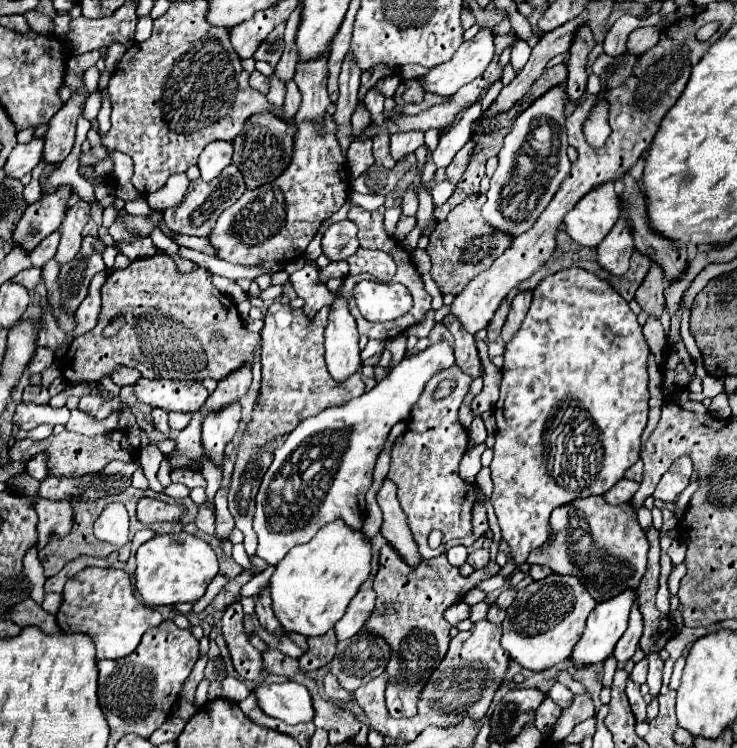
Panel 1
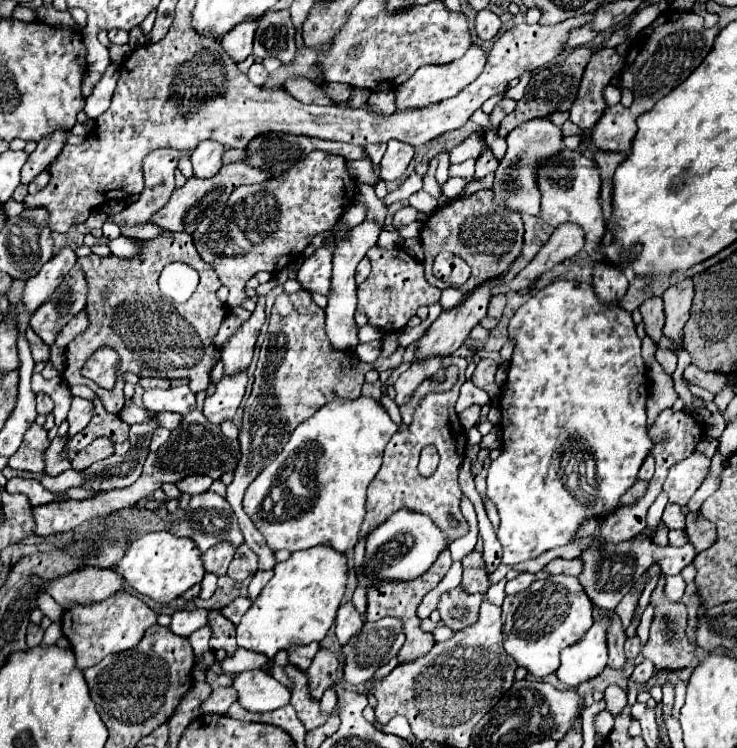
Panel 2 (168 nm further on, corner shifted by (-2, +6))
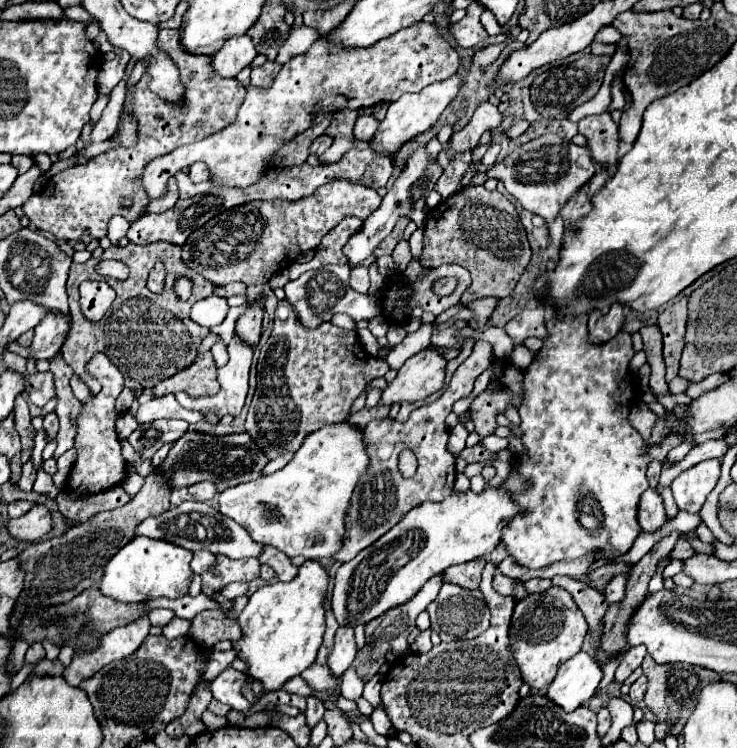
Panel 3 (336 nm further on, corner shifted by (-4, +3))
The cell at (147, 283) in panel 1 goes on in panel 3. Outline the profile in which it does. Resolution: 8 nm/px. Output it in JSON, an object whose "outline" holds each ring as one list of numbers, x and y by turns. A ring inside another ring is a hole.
{"outline":[[128,242,128,246,124,246,124,248,112,246,112,248,104,250,102,260,104,258,122,260,130,268,130,276,126,280,116,280,116,278,104,278,104,276,96,274,94,266,100,262,100,258,90,258,84,264,72,262,68,282,66,282,68,298,70,298,70,312,72,312,72,328,62,346,62,356,68,362,68,366,74,370,74,374,78,374,78,378,82,382,86,382,86,386,92,390,92,378,86,374,86,362,98,350,106,350,108,358,112,358,112,362,116,362,116,366,120,366,120,370,126,378,122,396,116,400,116,412,122,414,132,406,136,390,152,388,158,382,176,374,178,370,192,366,196,362,196,354,198,354,198,346,200,346,202,338,206,338,210,334,208,328,196,324,190,318,190,308,184,306,176,298,176,294,172,290,174,278,182,274,182,276,196,280,196,300,214,294,216,286,212,282,204,280,204,276,200,276,196,270,182,264,182,248,178,244,152,242,148,246,140,246,140,244],[156,262,162,262,164,270,166,270,166,282,164,282,164,290,160,294,152,294,146,286,148,276,150,276,152,268,156,266],[84,280,104,280,110,286,114,286,114,290,118,294,110,312,106,312,106,316,100,322,92,322,82,314,78,286]]}

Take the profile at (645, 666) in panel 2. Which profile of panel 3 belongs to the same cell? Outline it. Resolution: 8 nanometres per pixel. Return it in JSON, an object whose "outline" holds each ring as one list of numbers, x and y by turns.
{"outline":[[640,676,632,686,630,686,630,700,632,702,640,702,644,698,644,690,646,690,646,678]]}

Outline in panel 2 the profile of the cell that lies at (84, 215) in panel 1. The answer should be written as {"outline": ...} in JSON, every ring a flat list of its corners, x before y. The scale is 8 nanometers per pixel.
{"outline":[[64,247,54,259,46,263,46,267,40,269,40,273,26,281,22,291,22,305,28,313,34,313,50,295,54,289,62,283,64,275,76,265,76,255,70,247]]}

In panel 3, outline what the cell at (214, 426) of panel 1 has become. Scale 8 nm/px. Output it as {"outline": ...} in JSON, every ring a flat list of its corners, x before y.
{"outline":[[236,336,228,344,230,360,226,366,218,368,220,392,212,398,190,400,186,394,178,394,178,400,190,410,198,412,214,412,218,418,232,414,238,416,244,408,246,392,248,392,248,372,252,364,252,346,244,346]]}

